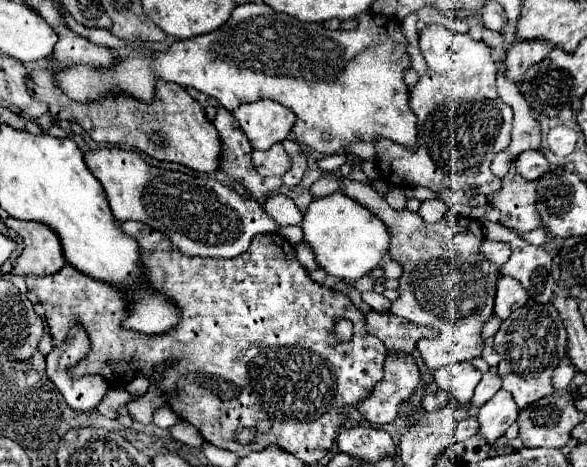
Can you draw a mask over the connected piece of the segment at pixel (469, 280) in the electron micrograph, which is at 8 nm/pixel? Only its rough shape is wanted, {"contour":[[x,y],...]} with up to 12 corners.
{"contour":[[371,186],[343,192],[391,230],[403,266],[391,314],[437,332],[437,370],[481,358],[499,266],[481,222],[427,224]]}

